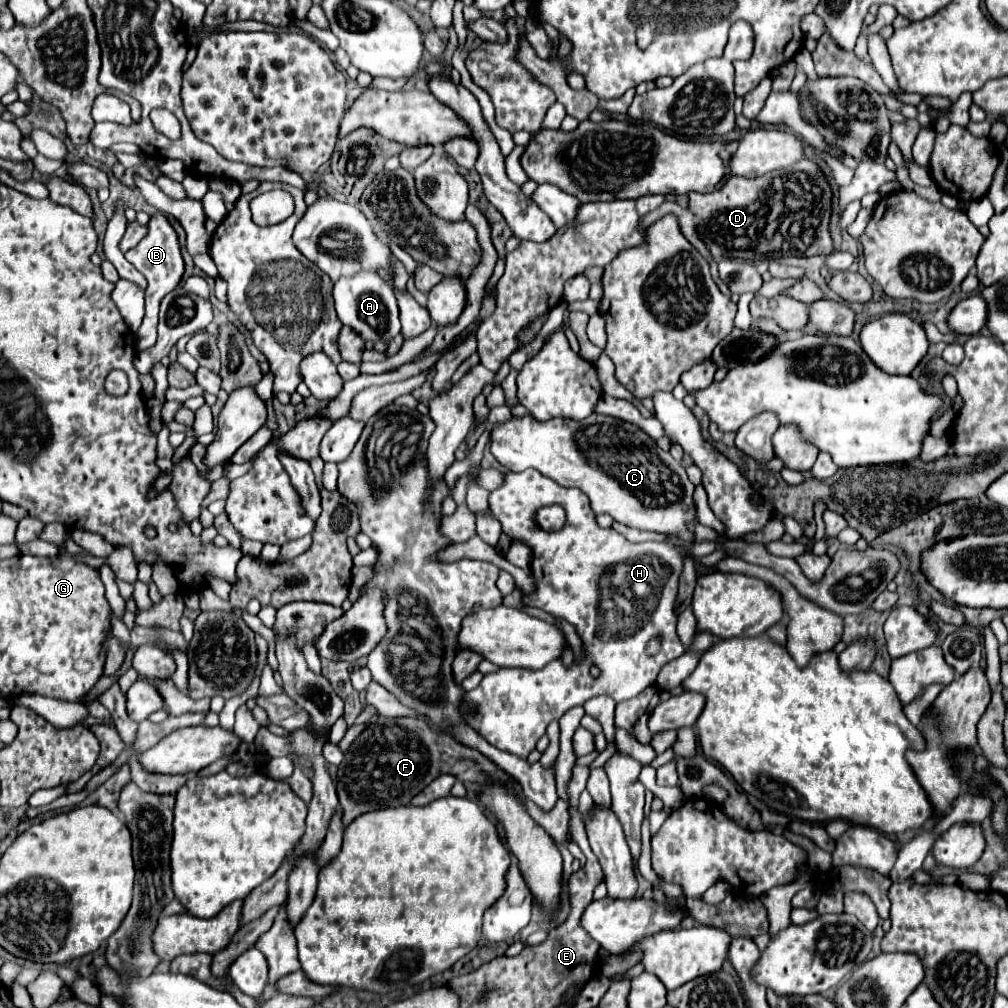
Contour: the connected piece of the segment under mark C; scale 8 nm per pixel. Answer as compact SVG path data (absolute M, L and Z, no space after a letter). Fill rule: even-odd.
M533 417L511 419L507 423L493 427L491 453L509 471L525 471L527 467L533 467L561 487L581 489L589 497L591 509L595 513L609 513L617 523L643 531L665 533L681 541L695 543L695 533L689 531L687 527L689 521L697 521L697 509L693 501L695 485L687 479L687 473L681 467L681 463L675 461L669 451L657 447L657 443L641 427L615 417L603 417L603 419L609 419L609 425L599 423L599 417L597 417L597 425L581 425L559 417L545 423L539 423Z

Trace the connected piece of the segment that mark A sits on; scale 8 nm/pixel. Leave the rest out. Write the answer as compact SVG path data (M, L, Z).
M365 271L365 273L357 273L357 277L351 277L351 279L341 277L341 281L335 283L333 297L335 297L337 317L341 319L341 323L351 327L367 343L375 345L377 341L383 341L389 345L391 339L401 331L399 305L397 305L393 287L377 273Z

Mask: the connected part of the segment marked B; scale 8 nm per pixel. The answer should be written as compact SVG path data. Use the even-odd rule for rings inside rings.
M163 213L151 215L149 225L147 225L147 235L133 249L129 249L125 253L125 257L147 279L147 289L145 289L145 317L143 317L143 323L141 323L141 327L137 331L137 349L145 351L145 349L151 349L155 345L155 341L157 341L157 313L159 313L159 303L161 303L161 299L169 291L173 291L177 287L177 283L181 281L183 271L185 271L185 265L183 265L183 259L181 259L181 253L179 253L177 233L171 227L171 223L165 219Z

